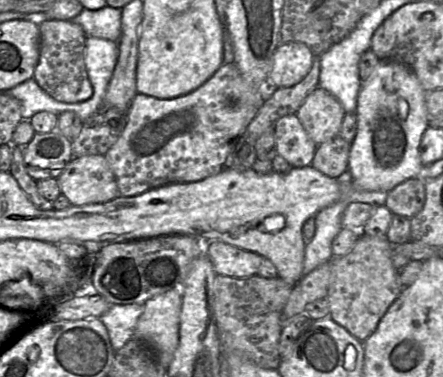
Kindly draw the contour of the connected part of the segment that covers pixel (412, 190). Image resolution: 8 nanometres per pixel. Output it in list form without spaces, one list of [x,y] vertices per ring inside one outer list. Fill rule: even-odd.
[[[422,176],[410,178],[387,193],[384,205],[393,215],[411,219],[424,206],[425,189]]]

